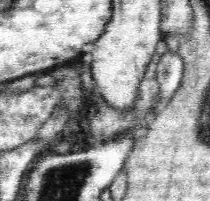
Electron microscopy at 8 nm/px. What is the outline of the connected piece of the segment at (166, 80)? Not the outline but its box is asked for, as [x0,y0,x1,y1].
[157,50,184,110]

